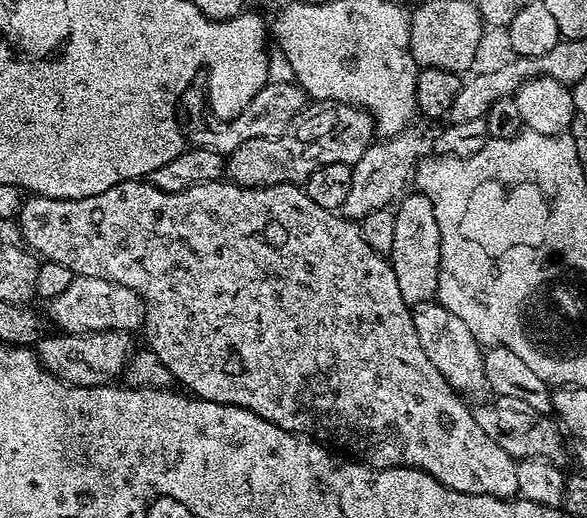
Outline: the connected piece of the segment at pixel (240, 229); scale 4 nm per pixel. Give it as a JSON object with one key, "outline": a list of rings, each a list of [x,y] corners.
{"outline":[[[146,179],[126,180],[89,198],[58,200],[28,195],[19,211],[17,223],[23,235],[23,244],[43,260],[61,262],[61,266],[69,266],[73,274],[105,278],[121,286],[129,286],[129,290],[138,294],[145,306],[142,331],[147,332],[146,347],[157,354],[159,361],[171,371],[172,381],[180,380],[184,384],[182,387],[190,390],[198,399],[244,408],[290,432],[311,434],[314,428],[319,428],[317,436],[324,445],[334,446],[372,468],[416,468],[437,478],[437,482],[449,486],[449,490],[457,490],[461,494],[481,494],[509,500],[518,493],[517,461],[505,454],[505,450],[501,450],[501,446],[497,446],[497,442],[493,442],[493,438],[489,438],[489,434],[477,426],[474,411],[463,405],[466,404],[464,397],[451,389],[449,382],[441,378],[437,366],[425,358],[425,350],[421,350],[421,342],[417,338],[412,309],[405,298],[401,298],[397,274],[393,274],[388,257],[375,252],[373,246],[365,242],[363,229],[356,221],[348,220],[338,211],[330,212],[317,206],[317,202],[313,202],[302,187],[278,184],[264,188],[242,188],[240,184],[221,179],[189,186],[189,190],[166,192],[157,190],[157,186]]]}

